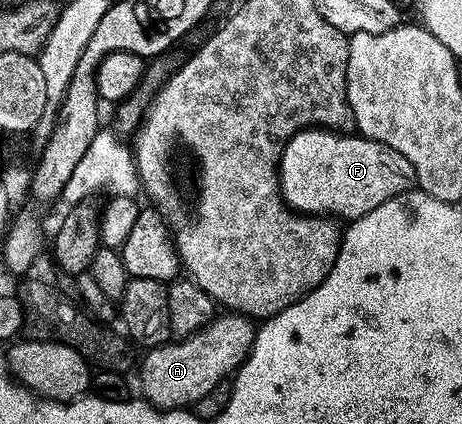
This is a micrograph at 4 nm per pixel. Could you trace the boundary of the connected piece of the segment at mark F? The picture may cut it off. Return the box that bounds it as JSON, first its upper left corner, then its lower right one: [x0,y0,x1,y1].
[280,129,416,221]

